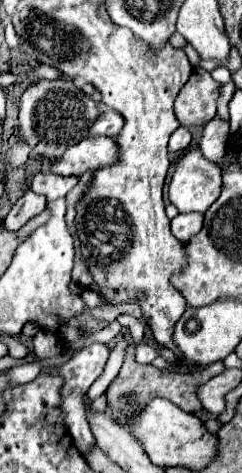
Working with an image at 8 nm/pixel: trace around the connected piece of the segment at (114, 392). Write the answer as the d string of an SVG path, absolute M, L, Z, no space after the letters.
M129 345L127 347L127 353L125 353L125 363L119 371L119 375L113 379L113 383L107 387L107 413L113 415L113 419L119 423L119 425L127 425L135 415L139 415L139 409L145 407L151 399L155 397L163 397L163 399L169 399L173 401L175 405L179 405L183 411L187 413L197 413L203 409L203 405L199 403L199 397L197 397L197 389L207 383L211 377L219 375L225 371L225 365L219 361L219 363L213 363L209 365L207 369L201 371L201 375L181 375L179 371L169 371L169 369L157 369L153 365L141 365L141 363L135 363L135 345Z

